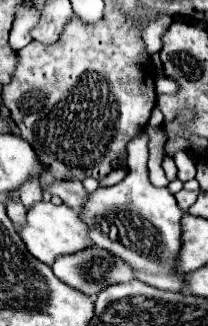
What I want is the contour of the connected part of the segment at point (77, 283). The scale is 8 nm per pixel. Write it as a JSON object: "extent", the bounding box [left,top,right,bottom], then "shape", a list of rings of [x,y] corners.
{"extent":[52,246,136,296],"shape":[[[98,246],[58,256],[52,270],[64,284],[88,296],[96,296],[108,288],[108,284],[120,284],[136,278],[130,264],[124,264],[124,260],[118,260],[118,256],[112,256]]]}

